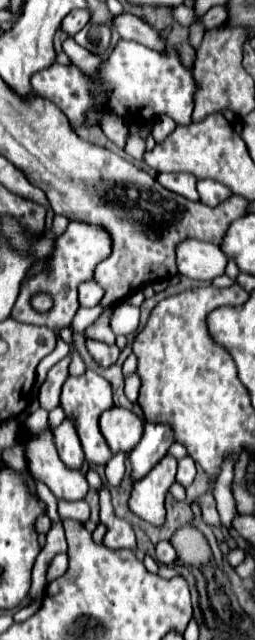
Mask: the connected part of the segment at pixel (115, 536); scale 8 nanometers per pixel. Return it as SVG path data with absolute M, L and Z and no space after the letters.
M105 486L99 492L99 500L101 500L101 522L107 526L107 534L103 538L103 544L113 550L119 550L119 548L135 550L133 528L129 522L115 516L113 506L111 506L111 494Z

